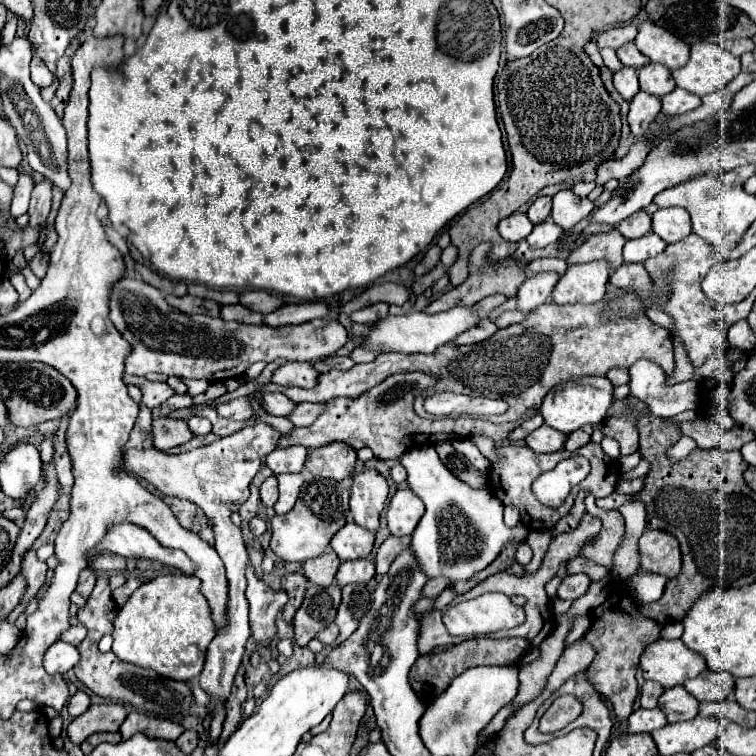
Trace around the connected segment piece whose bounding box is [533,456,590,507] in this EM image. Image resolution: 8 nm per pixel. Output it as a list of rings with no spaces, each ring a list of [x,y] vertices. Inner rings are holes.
[[[572,456],[555,465],[555,469],[541,473],[533,481],[533,493],[539,501],[551,501],[557,507],[559,501],[565,501],[569,491],[581,483],[590,472],[589,461],[582,456]]]

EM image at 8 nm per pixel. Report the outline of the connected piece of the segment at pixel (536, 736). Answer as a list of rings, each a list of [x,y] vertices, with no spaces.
[[[545,705],[537,711],[537,717],[535,717],[533,725],[525,731],[525,741],[527,741],[527,743],[531,743],[531,745],[547,743],[547,741],[551,741],[551,739],[555,739],[555,737],[557,737],[555,733],[539,733],[539,719],[541,719],[541,715],[543,715],[543,713],[545,713]]]

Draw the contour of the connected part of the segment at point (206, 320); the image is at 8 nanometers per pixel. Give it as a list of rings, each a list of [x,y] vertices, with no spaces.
[[[123,277],[111,293],[111,321],[117,325],[117,329],[123,333],[123,337],[131,343],[133,351],[125,359],[125,371],[129,375],[145,375],[149,371],[165,373],[165,375],[177,375],[187,379],[207,379],[207,381],[223,381],[229,377],[239,377],[245,373],[249,365],[255,361],[275,361],[277,357],[287,361],[319,361],[323,357],[335,355],[345,345],[345,327],[339,321],[331,319],[313,319],[301,325],[285,325],[285,327],[267,327],[267,325],[245,325],[237,321],[223,321],[219,317],[207,317],[207,315],[183,315],[179,309],[165,303],[159,289],[131,279]]]

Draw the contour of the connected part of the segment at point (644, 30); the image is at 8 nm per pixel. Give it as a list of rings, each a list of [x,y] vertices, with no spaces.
[[[651,21],[639,25],[635,45],[653,63],[661,63],[671,71],[683,67],[689,59],[689,45]]]

